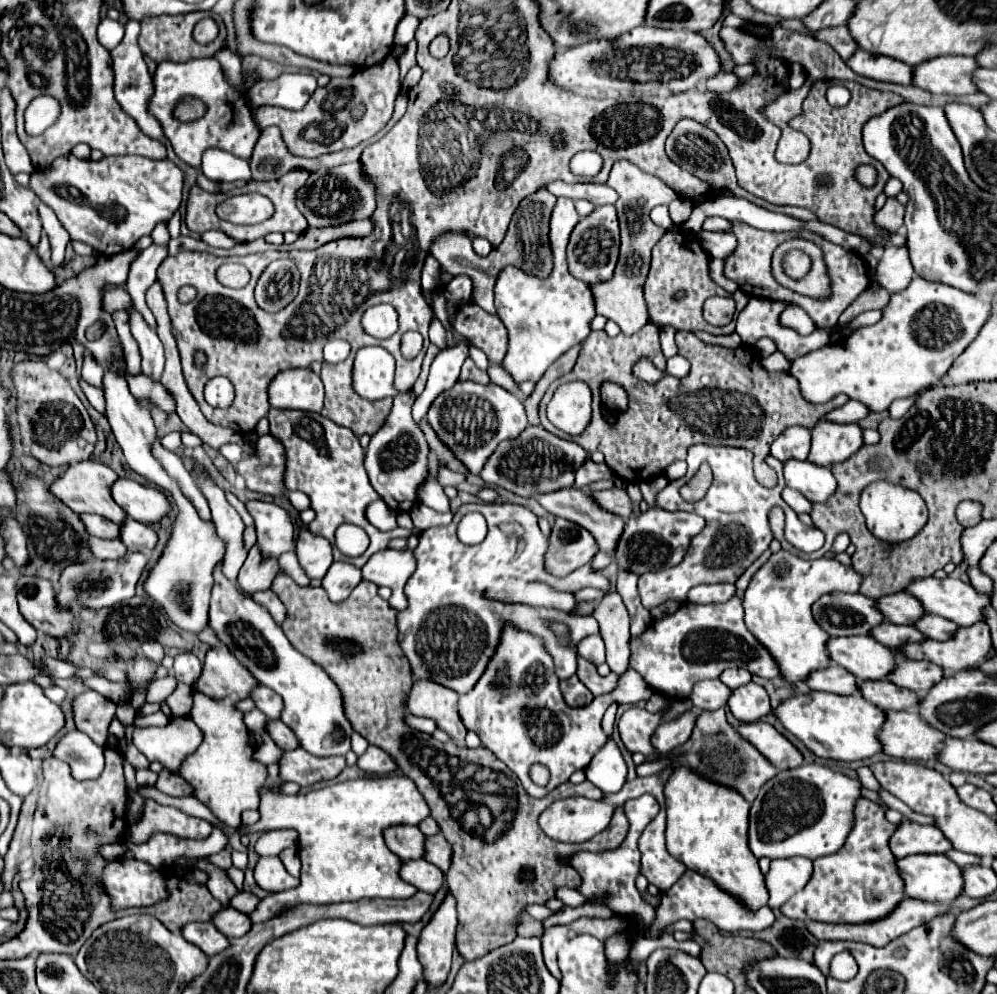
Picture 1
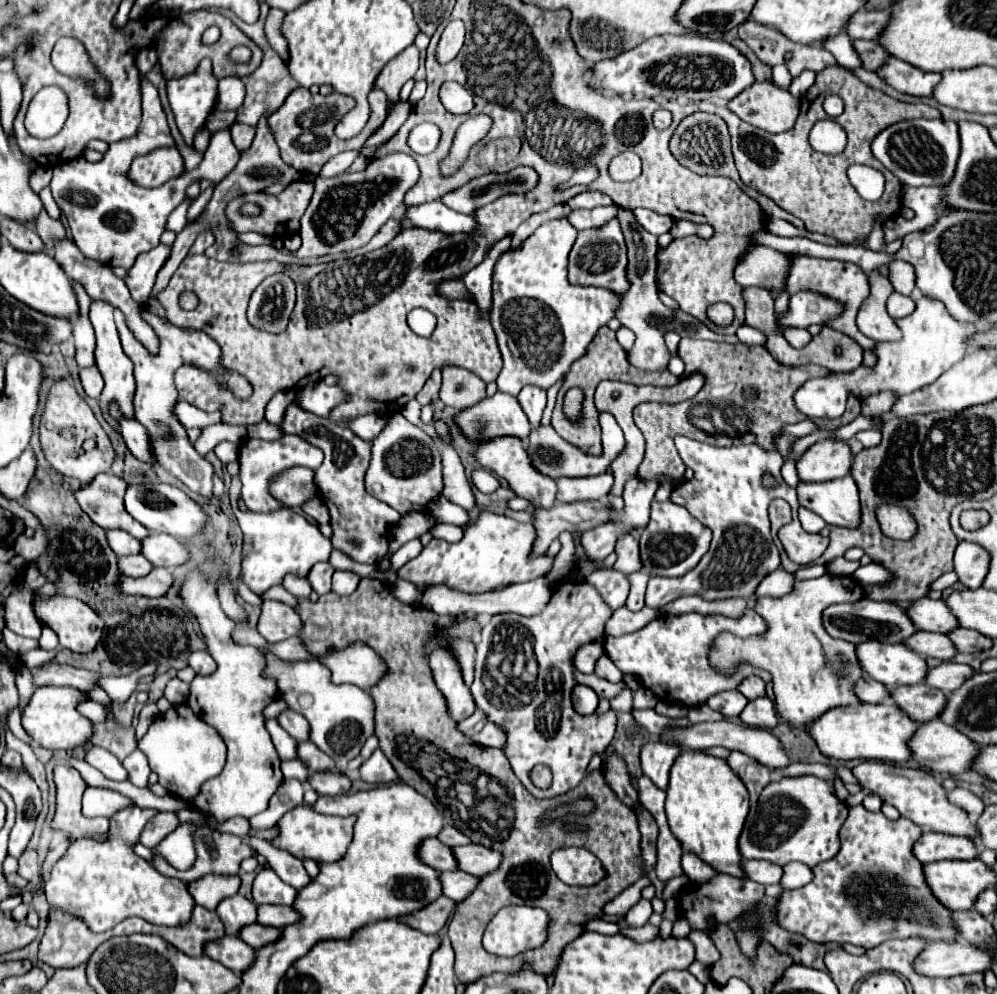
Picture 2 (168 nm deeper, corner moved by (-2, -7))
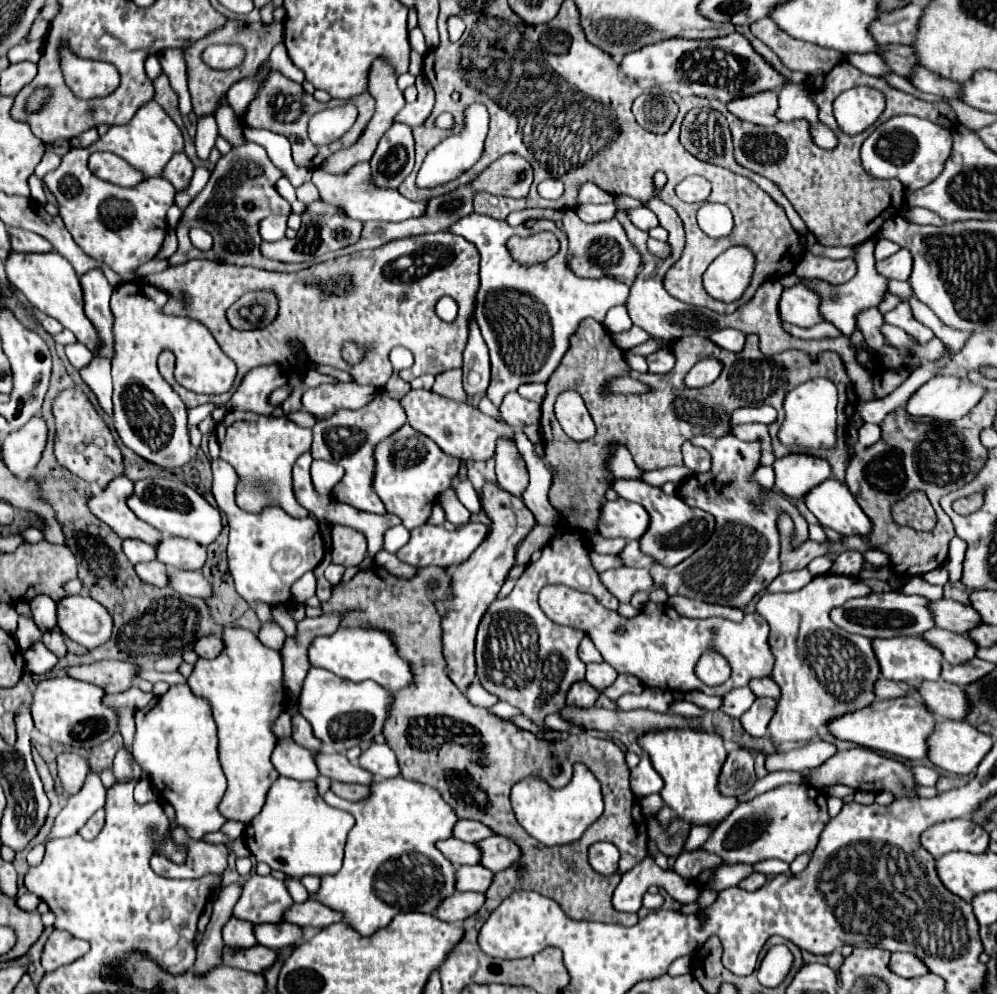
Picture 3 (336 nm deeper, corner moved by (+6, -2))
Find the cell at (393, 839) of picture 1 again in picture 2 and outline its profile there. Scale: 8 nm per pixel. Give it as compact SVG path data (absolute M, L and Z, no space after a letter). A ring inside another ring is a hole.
M425 838L419 848L417 854L421 858L421 862L433 870L455 870L455 862L453 862L453 854L451 850L441 844L437 838Z

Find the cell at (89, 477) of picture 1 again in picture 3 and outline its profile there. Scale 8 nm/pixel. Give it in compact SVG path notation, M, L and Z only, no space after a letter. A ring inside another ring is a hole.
M117 477L107 485L107 489L99 495L91 495L89 509L105 521L119 537L123 539L139 539L151 545L159 545L163 533L151 527L149 523L141 521L137 515L131 513L127 507L127 499L133 493L133 481L129 477Z

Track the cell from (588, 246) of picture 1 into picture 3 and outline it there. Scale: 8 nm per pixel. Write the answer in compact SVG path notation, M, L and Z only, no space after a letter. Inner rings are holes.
M569 209L563 215L563 229L569 237L569 265L577 277L613 277L625 285L633 285L643 261L641 253L627 239L627 233L617 219L589 225L583 223L577 213Z

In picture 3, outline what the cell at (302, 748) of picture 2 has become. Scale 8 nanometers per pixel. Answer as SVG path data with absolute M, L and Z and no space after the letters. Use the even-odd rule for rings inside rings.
M321 753L321 757L315 757L315 763L319 773L331 777L333 781L373 785L373 775L361 769L359 765L349 763L349 759L343 753Z

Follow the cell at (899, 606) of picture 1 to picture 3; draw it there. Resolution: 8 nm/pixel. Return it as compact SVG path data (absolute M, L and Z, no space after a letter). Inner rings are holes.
M941 599L941 601L933 601L933 615L935 615L935 623L941 629L953 631L953 633L969 633L971 629L979 627L981 615L971 609L969 605L961 605L953 599Z

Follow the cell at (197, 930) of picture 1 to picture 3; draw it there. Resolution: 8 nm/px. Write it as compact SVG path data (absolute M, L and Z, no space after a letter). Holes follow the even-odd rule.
M257 945L257 949L249 949L249 953L237 953L237 957L229 957L229 953L223 951L223 961L227 965L251 971L251 973L263 973L273 967L273 963L279 959L279 951Z

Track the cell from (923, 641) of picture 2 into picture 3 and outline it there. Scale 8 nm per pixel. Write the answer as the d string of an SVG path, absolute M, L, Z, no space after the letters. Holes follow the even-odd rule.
M939 627L931 629L929 633L925 633L925 639L933 641L933 645L937 645L943 651L945 661L951 663L951 665L967 663L977 653L977 643L971 637L949 633L949 631L939 629Z

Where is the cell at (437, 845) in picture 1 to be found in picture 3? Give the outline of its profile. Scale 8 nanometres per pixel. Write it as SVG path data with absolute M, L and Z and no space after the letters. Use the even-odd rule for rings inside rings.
M493 835L489 839L483 839L477 845L481 845L481 851L483 851L481 865L485 865L487 869L491 869L495 873L511 867L521 857L519 845L507 837L501 837L501 835Z

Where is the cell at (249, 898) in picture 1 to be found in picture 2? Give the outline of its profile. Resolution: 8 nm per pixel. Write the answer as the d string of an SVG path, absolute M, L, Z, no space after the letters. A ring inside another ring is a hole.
M261 904L257 906L257 922L283 928L287 924L297 922L297 912L291 906L271 906L271 904Z

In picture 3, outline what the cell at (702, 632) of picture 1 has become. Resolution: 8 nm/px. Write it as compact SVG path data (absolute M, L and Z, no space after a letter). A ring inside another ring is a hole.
M545 585L539 593L539 605L551 621L581 629L617 673L635 675L645 687L667 687L671 691L681 689L683 693L703 691L707 695L725 695L731 689L745 687L751 679L769 677L773 671L775 657L769 647L769 625L759 613L745 615L741 623L717 617L687 619L667 603L647 603L637 617L627 619L621 617L617 611L603 607L591 593L581 593L565 585ZM621 625L625 627L625 633L615 635L615 629ZM709 649L723 655L731 667L731 677L719 687L707 687L695 675L697 657L701 657Z

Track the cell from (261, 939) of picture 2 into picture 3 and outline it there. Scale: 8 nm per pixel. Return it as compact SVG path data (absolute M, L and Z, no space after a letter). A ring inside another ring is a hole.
M283 921L281 925L259 925L259 927L255 927L255 933L257 933L257 941L261 945L277 949L277 951L297 945L303 937L303 929L299 925L293 925L287 921Z

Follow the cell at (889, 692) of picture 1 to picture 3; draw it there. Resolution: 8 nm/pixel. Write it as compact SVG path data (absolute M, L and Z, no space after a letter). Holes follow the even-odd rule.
M925 681L917 687L917 691L923 695L925 703L937 717L949 717L949 719L965 719L971 711L969 697L961 685L949 683L949 681Z

